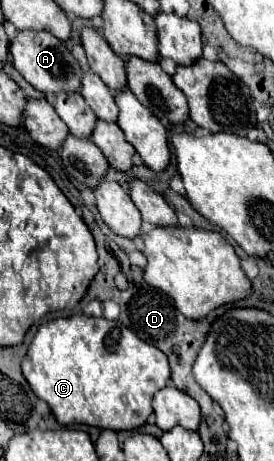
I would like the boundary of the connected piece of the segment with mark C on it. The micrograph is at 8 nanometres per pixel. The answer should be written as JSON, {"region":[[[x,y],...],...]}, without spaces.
{"region":[[[75,314],[69,318],[55,318],[41,324],[21,362],[21,370],[33,392],[49,404],[59,424],[63,426],[87,424],[111,430],[133,430],[143,426],[147,416],[153,412],[151,410],[153,394],[167,384],[171,374],[167,356],[153,344],[137,338],[137,334],[121,326],[121,322],[83,314]]]}

